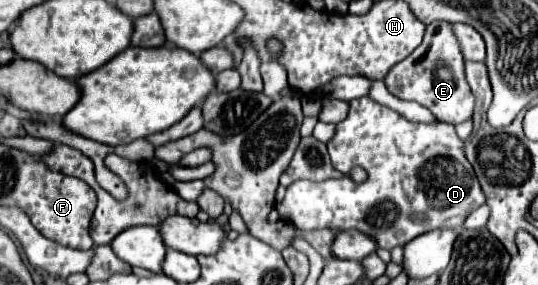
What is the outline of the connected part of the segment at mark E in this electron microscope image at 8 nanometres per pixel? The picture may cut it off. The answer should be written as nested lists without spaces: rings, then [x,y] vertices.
[[[448,22],[428,24],[422,44],[404,62],[396,64],[384,82],[394,96],[422,104],[444,124],[456,126],[474,114],[474,96],[464,78],[464,58]]]

